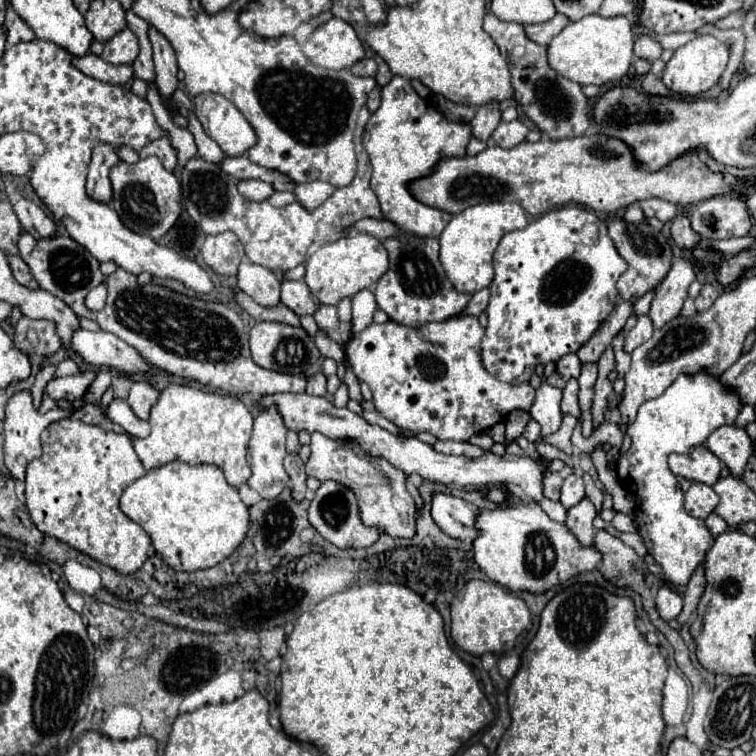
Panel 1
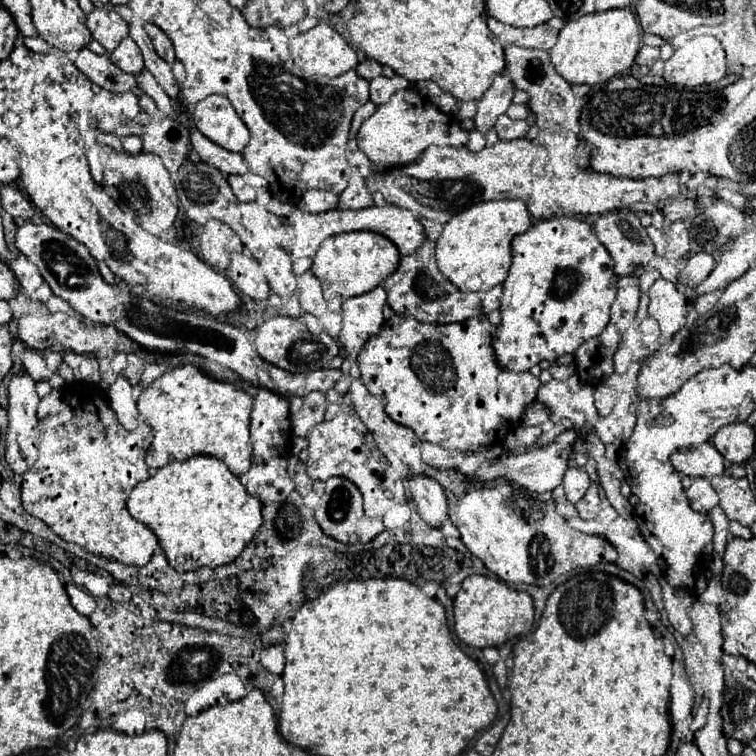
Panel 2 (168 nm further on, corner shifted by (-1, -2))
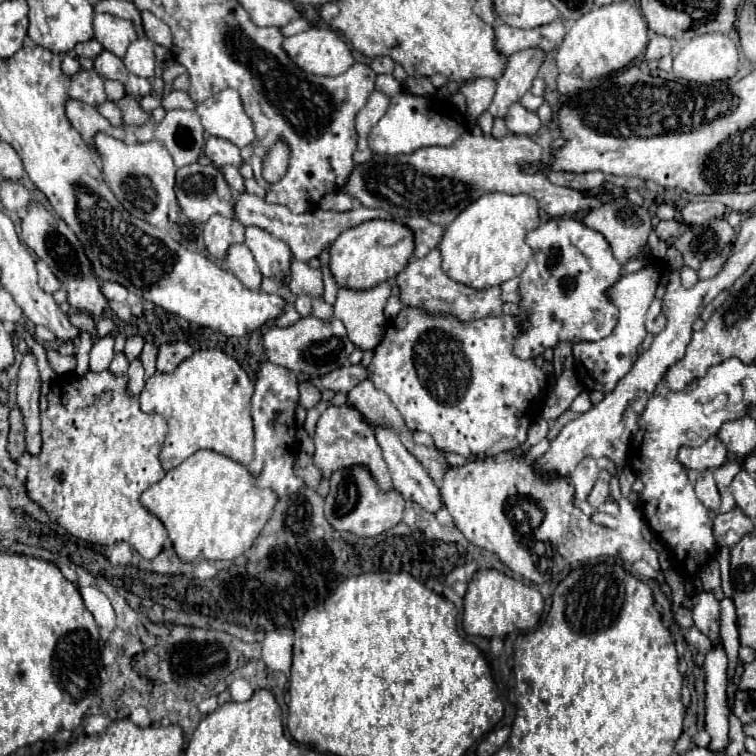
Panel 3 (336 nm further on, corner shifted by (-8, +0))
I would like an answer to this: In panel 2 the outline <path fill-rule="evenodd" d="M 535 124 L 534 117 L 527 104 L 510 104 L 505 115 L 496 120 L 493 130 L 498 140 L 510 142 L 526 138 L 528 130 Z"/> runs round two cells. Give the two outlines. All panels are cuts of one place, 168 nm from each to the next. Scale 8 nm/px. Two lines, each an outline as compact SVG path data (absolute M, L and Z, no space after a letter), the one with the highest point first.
M510 104L505 115L510 117L510 119L524 120L531 126L535 124L534 117L529 111L527 104Z
M501 115L496 120L493 130L495 131L498 140L510 142L514 139L526 138L531 125L524 120L514 120L506 115Z

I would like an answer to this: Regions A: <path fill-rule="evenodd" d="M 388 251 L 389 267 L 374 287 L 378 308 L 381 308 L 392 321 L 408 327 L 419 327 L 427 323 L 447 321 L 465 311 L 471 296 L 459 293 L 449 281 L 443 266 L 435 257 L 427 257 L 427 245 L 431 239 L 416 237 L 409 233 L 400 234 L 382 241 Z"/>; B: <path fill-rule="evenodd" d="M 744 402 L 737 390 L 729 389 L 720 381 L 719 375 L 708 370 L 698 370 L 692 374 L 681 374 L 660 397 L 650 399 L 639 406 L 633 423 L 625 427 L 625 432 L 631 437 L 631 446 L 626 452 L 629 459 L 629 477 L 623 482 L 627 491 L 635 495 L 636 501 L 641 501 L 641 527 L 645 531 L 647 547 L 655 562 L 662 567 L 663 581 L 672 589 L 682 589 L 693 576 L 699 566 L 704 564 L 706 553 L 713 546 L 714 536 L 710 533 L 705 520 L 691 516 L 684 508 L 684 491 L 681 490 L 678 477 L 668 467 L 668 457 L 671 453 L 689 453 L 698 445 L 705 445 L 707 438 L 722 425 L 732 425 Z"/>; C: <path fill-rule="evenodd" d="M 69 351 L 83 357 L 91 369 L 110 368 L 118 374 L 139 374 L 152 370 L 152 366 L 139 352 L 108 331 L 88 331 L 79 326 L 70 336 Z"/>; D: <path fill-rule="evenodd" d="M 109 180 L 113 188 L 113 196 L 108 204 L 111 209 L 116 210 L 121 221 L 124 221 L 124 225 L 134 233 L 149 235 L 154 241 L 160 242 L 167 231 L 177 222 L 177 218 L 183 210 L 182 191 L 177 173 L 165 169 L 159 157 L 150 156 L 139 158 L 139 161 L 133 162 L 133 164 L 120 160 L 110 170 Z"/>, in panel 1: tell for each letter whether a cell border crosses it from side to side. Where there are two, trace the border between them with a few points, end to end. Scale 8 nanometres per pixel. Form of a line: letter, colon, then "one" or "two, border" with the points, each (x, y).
A: one
B: one
C: one
D: one

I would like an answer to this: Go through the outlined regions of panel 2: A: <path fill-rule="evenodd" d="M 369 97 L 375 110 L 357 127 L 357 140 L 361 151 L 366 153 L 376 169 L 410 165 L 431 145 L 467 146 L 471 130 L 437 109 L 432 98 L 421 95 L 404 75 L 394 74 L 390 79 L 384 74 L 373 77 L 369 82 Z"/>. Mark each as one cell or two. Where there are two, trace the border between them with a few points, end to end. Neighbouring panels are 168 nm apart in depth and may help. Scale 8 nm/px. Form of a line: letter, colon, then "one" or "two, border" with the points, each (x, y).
A: two, border (415, 86), (396, 90), (384, 102), (375, 106)

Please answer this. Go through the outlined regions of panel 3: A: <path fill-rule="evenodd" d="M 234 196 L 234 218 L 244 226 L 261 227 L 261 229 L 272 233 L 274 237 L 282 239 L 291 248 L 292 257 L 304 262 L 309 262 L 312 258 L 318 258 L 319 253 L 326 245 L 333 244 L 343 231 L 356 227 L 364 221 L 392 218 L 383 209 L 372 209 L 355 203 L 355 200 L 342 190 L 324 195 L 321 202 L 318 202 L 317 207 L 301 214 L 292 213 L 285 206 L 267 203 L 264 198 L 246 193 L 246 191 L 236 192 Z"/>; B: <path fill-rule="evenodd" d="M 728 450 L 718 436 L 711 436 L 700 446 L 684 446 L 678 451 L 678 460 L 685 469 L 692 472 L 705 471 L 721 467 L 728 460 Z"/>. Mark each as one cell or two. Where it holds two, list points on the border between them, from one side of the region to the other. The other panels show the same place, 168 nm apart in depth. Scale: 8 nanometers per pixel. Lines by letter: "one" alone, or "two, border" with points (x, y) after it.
A: two, border (355, 203), (351, 208), (344, 211), (317, 207)
B: one

